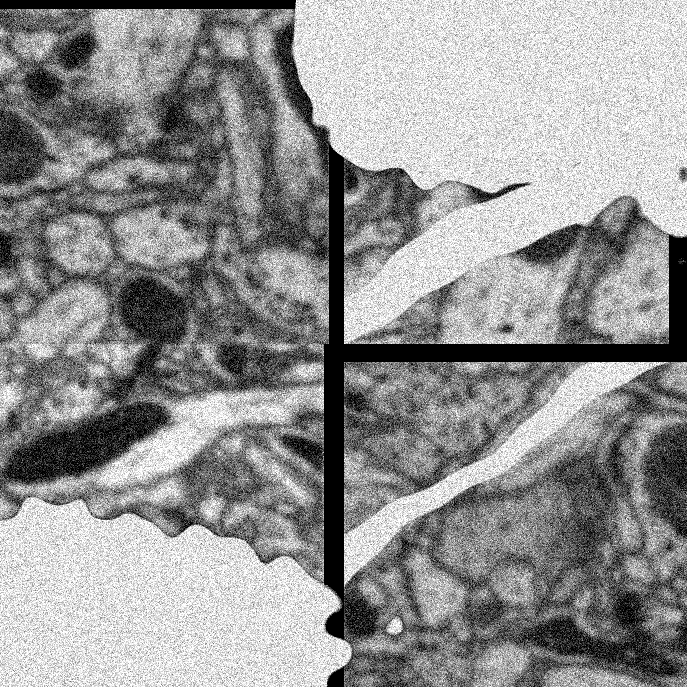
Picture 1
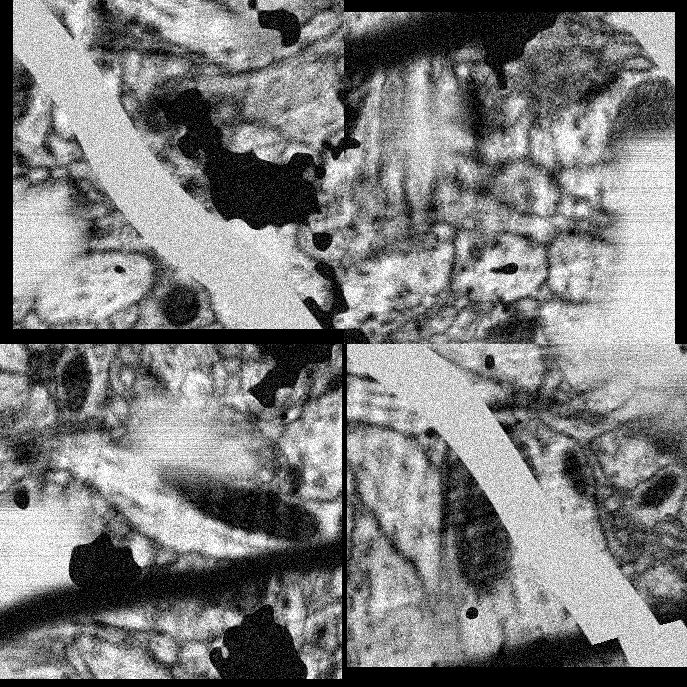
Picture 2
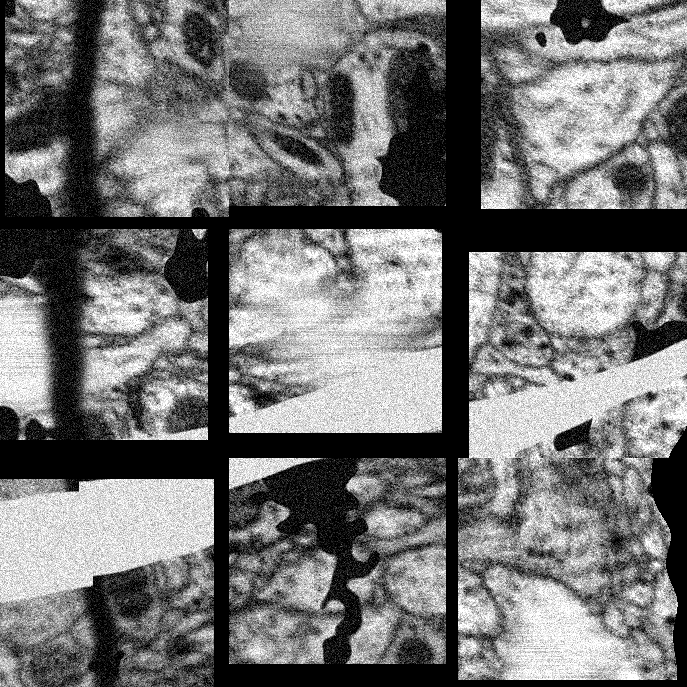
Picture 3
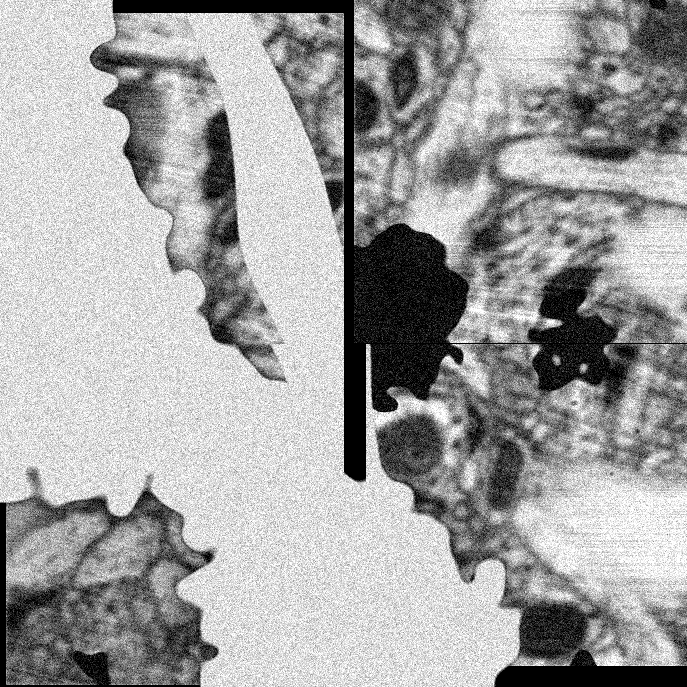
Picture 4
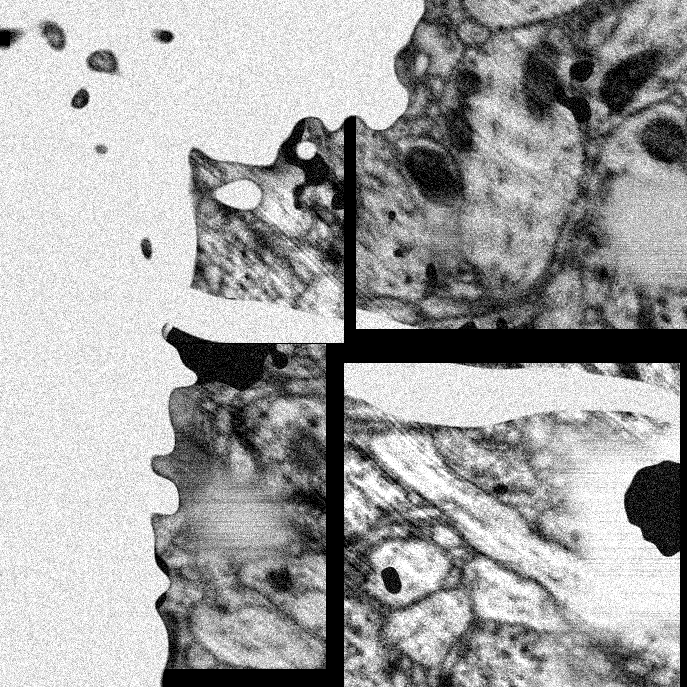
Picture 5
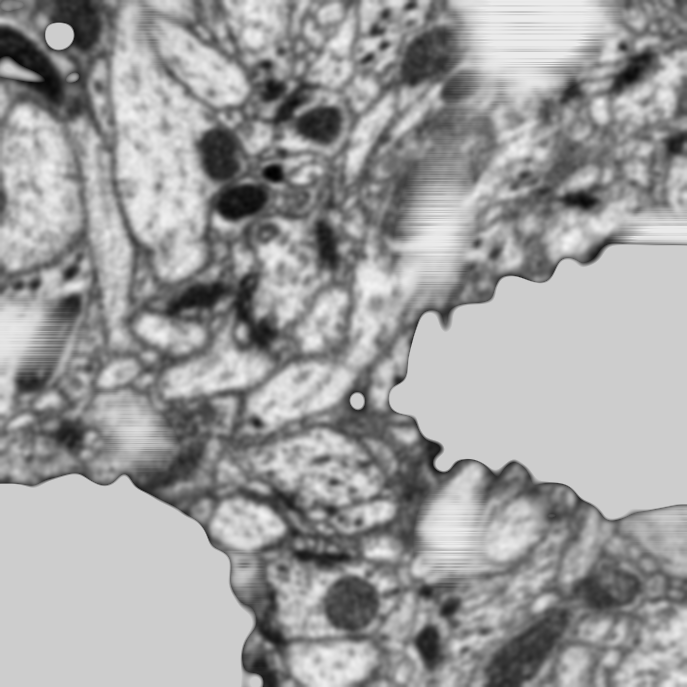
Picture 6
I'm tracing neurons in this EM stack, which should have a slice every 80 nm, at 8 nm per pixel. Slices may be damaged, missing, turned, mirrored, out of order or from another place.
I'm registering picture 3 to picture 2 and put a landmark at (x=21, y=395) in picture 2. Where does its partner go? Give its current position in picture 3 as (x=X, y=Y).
(x=242, y=30)

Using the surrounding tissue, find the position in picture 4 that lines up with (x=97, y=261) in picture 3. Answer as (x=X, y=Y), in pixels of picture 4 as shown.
(x=467, y=273)

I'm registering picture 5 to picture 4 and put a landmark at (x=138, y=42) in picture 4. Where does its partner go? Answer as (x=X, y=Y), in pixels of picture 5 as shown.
(x=542, y=7)

